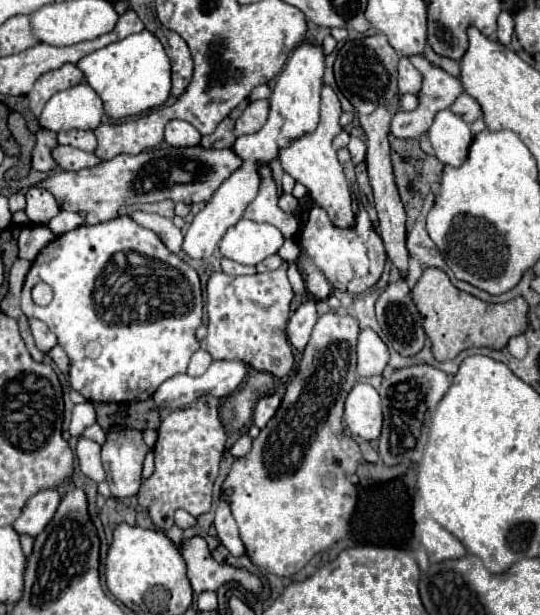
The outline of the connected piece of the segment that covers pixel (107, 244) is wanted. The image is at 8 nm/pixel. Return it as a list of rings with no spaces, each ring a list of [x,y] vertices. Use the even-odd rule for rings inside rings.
[[[119,216],[115,220],[103,222],[103,224],[95,224],[95,226],[79,226],[59,238],[55,238],[49,246],[45,246],[39,256],[35,258],[27,278],[25,278],[25,286],[23,286],[23,296],[21,296],[21,310],[27,318],[37,318],[41,322],[45,322],[57,336],[59,346],[67,352],[69,360],[71,360],[71,370],[69,370],[69,380],[73,390],[77,390],[85,400],[89,402],[115,402],[115,404],[123,404],[123,402],[137,402],[137,400],[147,400],[149,396],[153,396],[153,392],[171,376],[187,372],[187,364],[189,358],[195,350],[199,350],[199,340],[195,336],[195,330],[201,326],[201,316],[203,316],[203,296],[201,296],[201,282],[199,282],[199,274],[195,268],[191,268],[187,262],[183,262],[177,254],[169,252],[165,248],[165,244],[161,242],[161,238],[147,230],[141,228],[137,222],[133,222],[129,216]],[[37,282],[45,282],[53,288],[53,300],[49,306],[41,308],[33,302],[31,298],[31,288]]]

